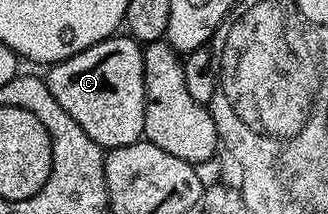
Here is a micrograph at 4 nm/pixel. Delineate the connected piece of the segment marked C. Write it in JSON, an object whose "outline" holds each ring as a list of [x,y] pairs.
{"outline":[[[115,34],[67,60],[53,65],[45,77],[52,98],[76,118],[76,122],[103,149],[135,144],[143,139],[146,83],[143,45],[129,34]]]}

